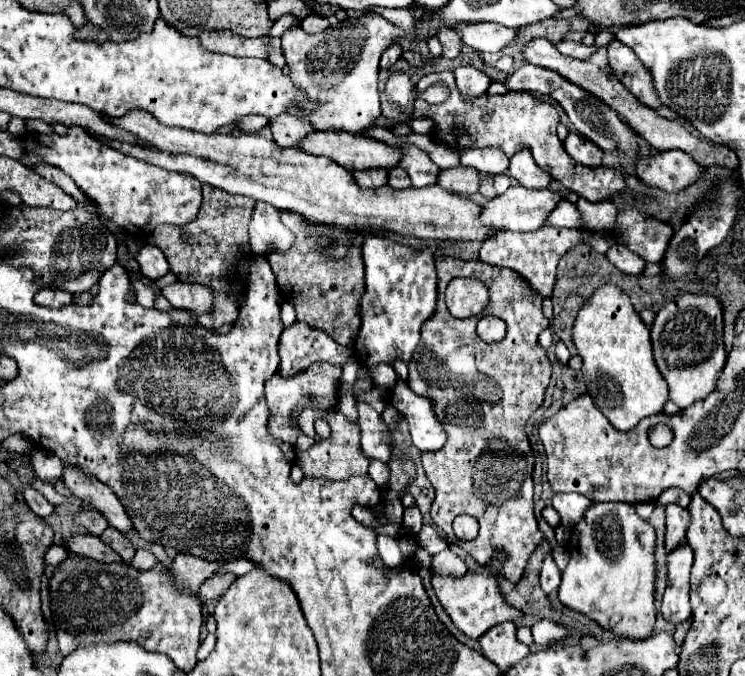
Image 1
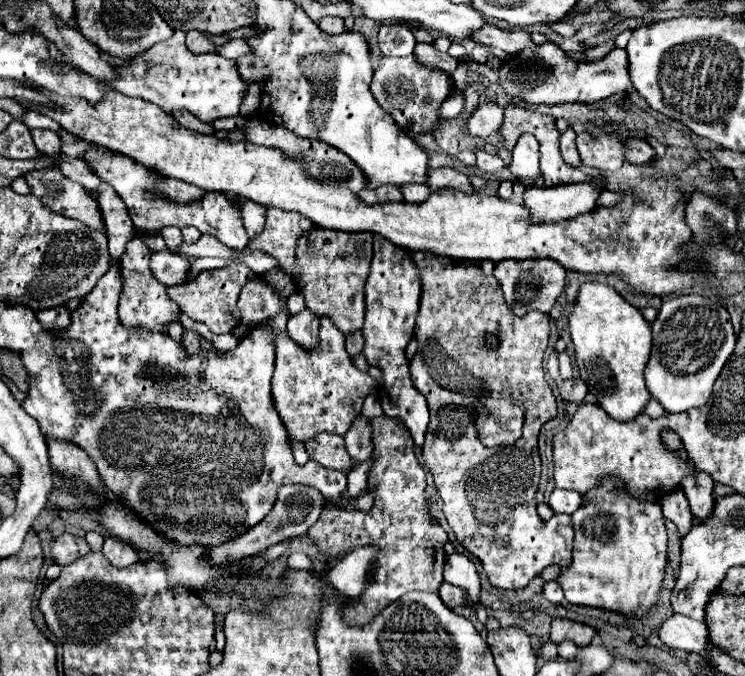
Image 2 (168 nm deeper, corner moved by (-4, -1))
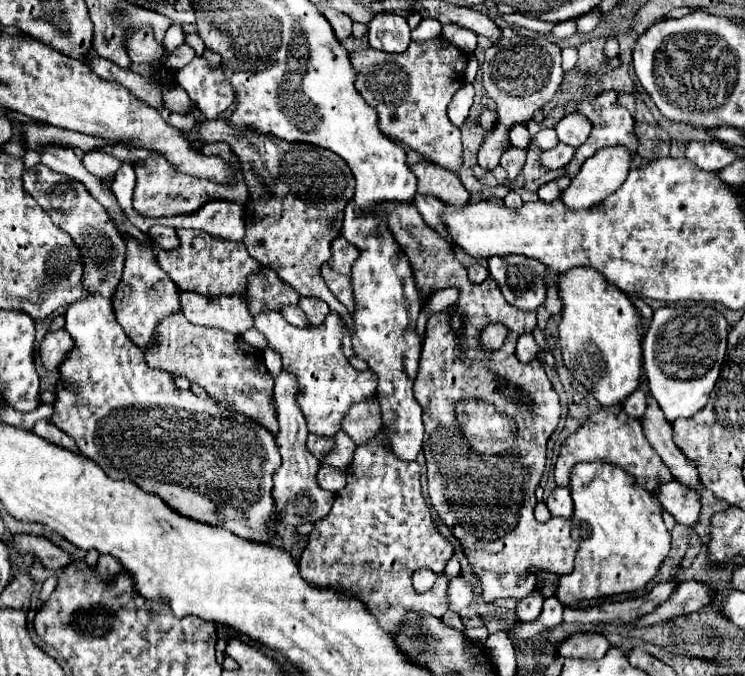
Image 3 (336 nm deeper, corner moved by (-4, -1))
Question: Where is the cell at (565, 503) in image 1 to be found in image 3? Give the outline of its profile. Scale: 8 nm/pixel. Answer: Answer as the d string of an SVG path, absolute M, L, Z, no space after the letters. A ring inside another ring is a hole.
M554 487L546 499L546 507L554 517L572 517L572 497L568 487Z

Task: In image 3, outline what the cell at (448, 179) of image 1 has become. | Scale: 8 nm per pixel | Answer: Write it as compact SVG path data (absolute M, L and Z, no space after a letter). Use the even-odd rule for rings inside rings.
M420 161L410 169L418 177L418 193L432 195L446 205L468 205L470 193L456 173L428 161Z

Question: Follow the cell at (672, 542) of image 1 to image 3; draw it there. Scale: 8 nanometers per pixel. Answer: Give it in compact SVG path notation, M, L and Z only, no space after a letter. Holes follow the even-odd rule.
M668 481L656 491L662 507L672 513L672 517L688 527L694 527L700 513L700 493L680 485L678 481Z

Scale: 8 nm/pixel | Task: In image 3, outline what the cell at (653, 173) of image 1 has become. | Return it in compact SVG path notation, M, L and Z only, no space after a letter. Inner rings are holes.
M602 91L600 95L596 97L586 97L582 99L578 105L576 105L576 111L586 115L590 121L592 121L592 133L590 137L586 139L586 143L582 143L578 149L576 149L576 155L572 157L572 161L566 165L566 175L572 179L582 163L592 157L598 149L602 147L612 147L612 145L624 145L628 147L632 153L636 153L636 147L638 147L638 141L636 141L636 135L634 135L634 117L628 113L626 107L618 105L618 93L616 91Z

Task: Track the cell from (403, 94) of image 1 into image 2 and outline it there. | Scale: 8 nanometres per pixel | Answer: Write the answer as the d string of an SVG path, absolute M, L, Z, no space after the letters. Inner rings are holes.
M382 57L380 67L374 71L374 79L370 83L370 91L380 103L380 107L392 115L392 119L412 133L424 133L432 131L432 127L438 123L438 107L442 101L452 93L452 81L446 73L422 69L416 65L414 57ZM430 99L432 105L424 105L424 101Z

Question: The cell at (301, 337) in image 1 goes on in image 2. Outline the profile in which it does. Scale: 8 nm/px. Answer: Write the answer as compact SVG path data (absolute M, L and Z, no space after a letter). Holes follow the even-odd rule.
M304 309L296 317L288 319L288 337L292 337L292 341L296 341L296 345L312 351L320 343L318 325L320 325L318 317L312 315L312 311Z

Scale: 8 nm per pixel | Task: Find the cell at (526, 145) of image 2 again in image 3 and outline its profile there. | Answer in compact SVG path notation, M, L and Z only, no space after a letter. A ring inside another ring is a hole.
M516 123L510 127L510 141L514 147L528 147L530 145L530 133L526 123Z

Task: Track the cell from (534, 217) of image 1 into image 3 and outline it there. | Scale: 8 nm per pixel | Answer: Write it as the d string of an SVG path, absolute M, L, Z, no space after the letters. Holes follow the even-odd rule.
M624 145L618 147L608 147L608 149L600 149L596 151L580 169L580 173L572 179L570 187L564 191L562 199L564 203L574 211L574 209L588 209L592 205L598 205L600 201L604 201L608 195L612 195L626 179L630 165L634 161L634 153L630 153L630 149L624 149Z

